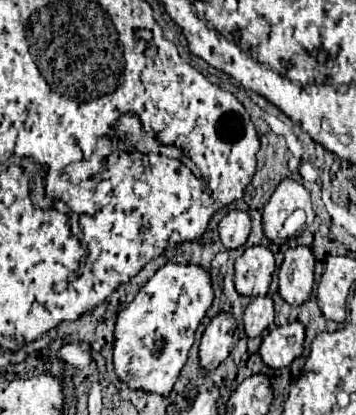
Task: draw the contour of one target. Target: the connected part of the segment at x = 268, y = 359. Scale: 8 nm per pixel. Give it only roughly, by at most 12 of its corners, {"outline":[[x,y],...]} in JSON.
{"outline":[[299,321],[275,327],[263,339],[265,365],[283,369],[303,353]]}

